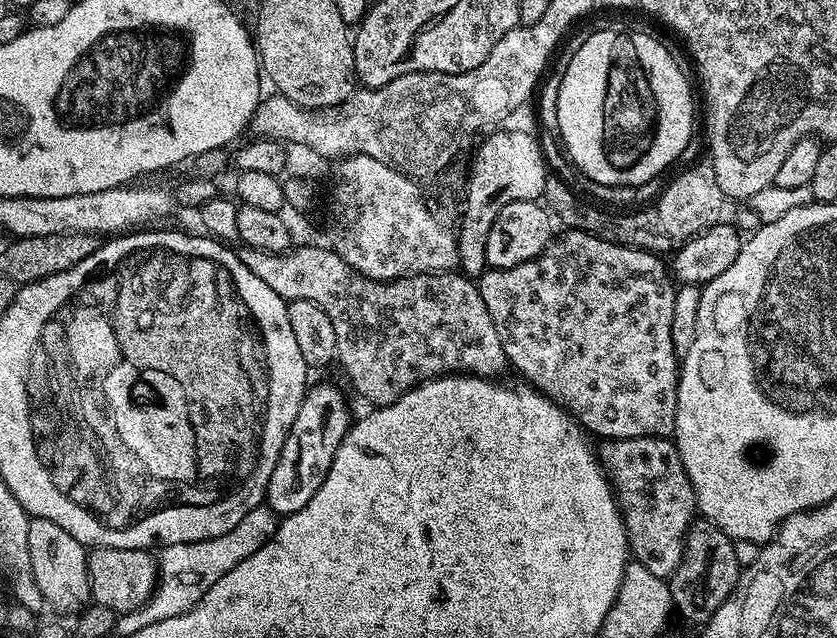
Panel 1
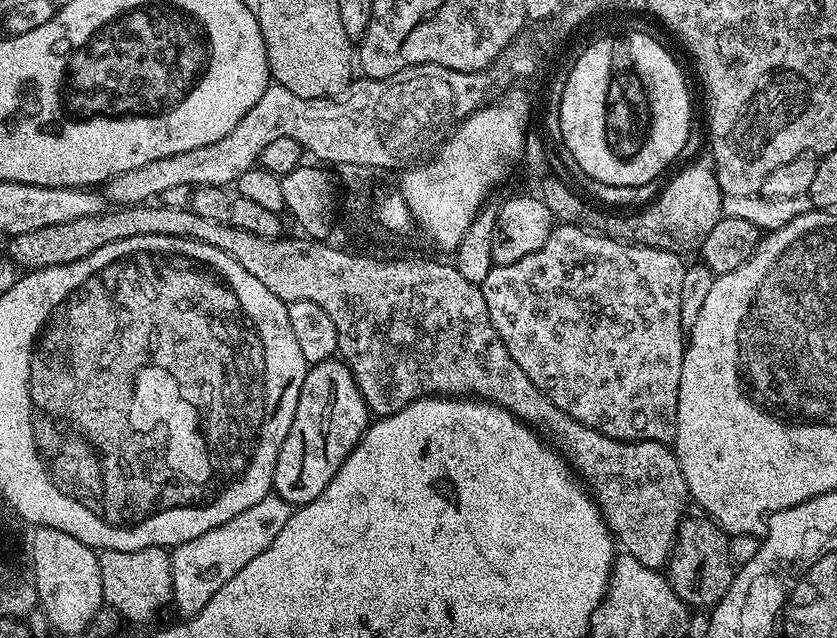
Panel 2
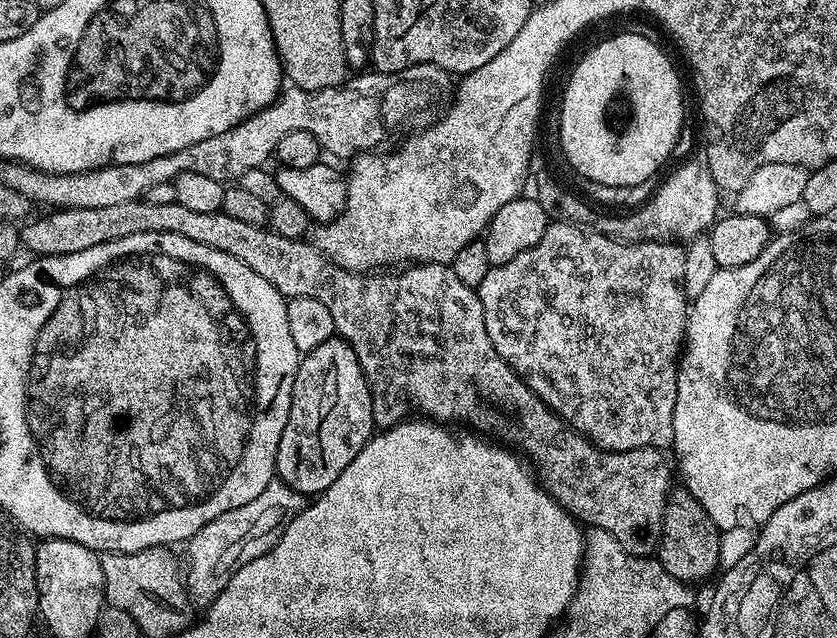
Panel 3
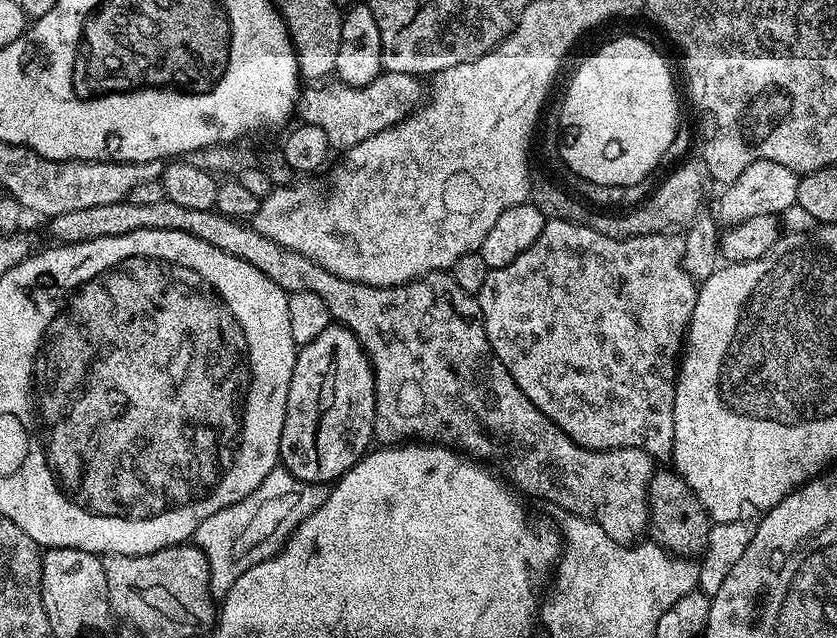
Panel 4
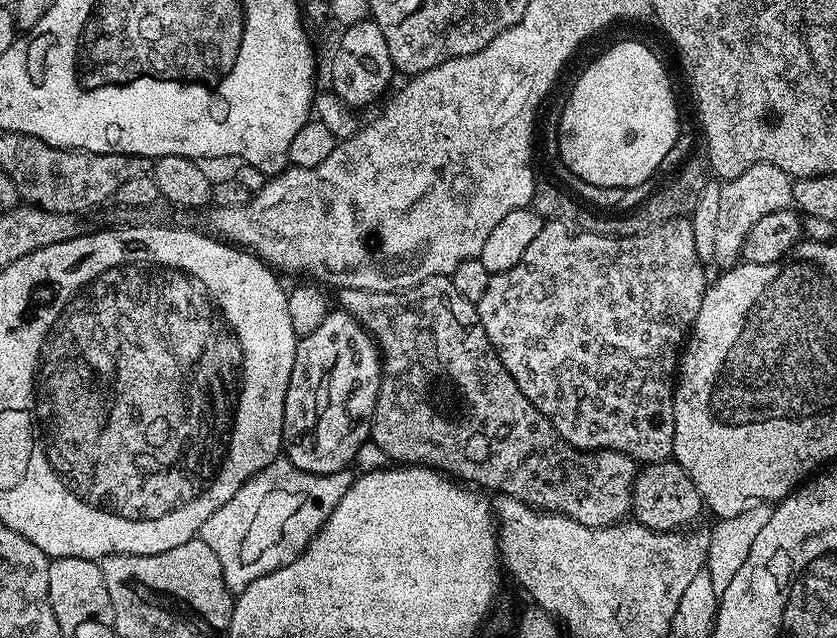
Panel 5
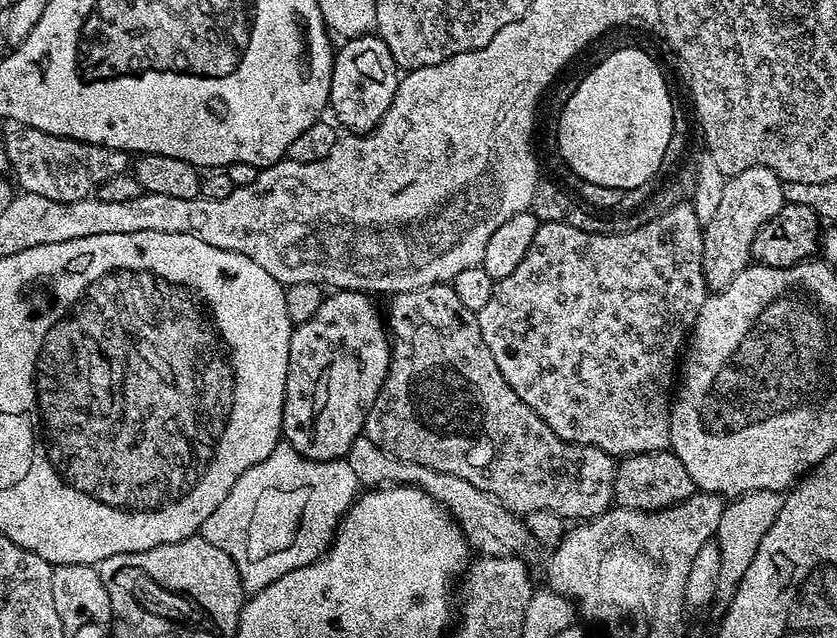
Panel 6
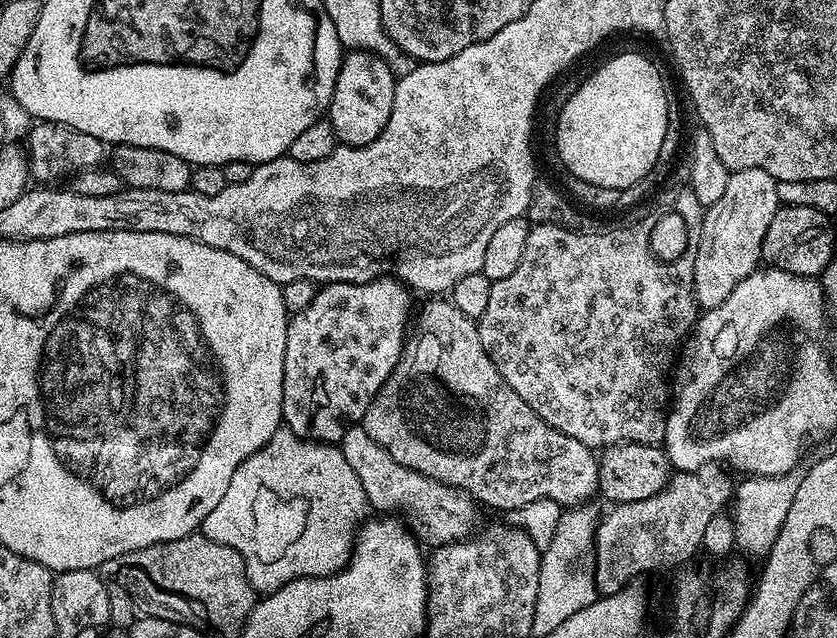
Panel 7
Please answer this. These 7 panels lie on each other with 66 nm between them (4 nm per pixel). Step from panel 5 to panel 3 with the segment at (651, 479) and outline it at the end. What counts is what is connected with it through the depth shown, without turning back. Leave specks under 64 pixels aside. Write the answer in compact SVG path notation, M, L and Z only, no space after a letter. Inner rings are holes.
M683 486L673 487L668 493L664 511L664 530L660 537L658 559L661 566L674 578L684 584L697 586L704 578L719 569L718 542L720 529L713 522L706 510L688 493Z

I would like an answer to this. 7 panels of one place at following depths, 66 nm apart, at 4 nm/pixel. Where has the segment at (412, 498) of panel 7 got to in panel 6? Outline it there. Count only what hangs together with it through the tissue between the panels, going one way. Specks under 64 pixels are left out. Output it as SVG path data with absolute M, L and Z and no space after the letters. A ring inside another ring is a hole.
M363 434L356 439L354 446L350 446L346 459L365 489L407 484L430 494L430 498L437 500L459 524L469 545L475 551L477 548L478 551L485 552L485 557L516 556L523 553L524 543L529 543L525 521L517 513L511 512L498 498L478 490L471 482L466 482L466 478L454 478L454 474L442 474L438 470L394 458L394 454L382 450L382 446L374 446L374 442L370 442L370 438Z

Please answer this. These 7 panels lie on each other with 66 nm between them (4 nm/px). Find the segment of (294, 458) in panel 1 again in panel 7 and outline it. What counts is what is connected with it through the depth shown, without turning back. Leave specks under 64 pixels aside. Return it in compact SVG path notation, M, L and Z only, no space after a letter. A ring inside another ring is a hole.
M385 274L365 284L334 282L317 287L314 302L306 310L291 313L282 374L282 420L291 432L303 440L336 446L348 428L363 421L370 402L404 353L404 331L408 328L408 315L414 312L411 295L408 285Z

